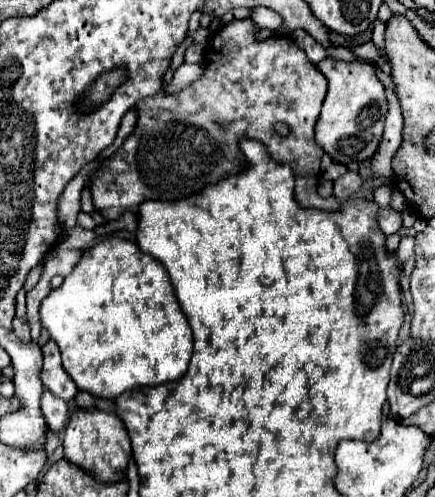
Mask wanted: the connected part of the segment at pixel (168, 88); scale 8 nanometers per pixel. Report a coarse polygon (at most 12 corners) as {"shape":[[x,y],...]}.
{"shape":[[186,64],[176,70],[162,94],[176,94],[202,78],[204,64]]}

